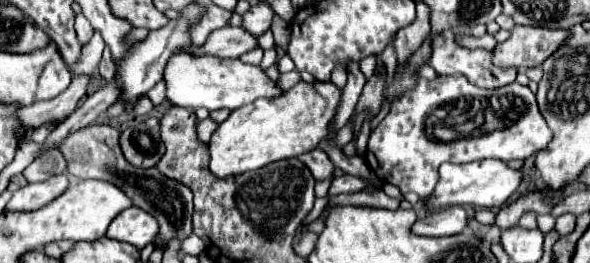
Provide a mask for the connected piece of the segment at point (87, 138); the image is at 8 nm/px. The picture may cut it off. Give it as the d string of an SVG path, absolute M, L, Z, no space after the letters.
M88 125L72 135L68 135L60 149L68 161L68 173L76 179L102 179L116 187L120 187L136 207L154 215L160 223L160 237L162 243L170 237L186 237L192 233L192 191L184 183L162 175L156 167L154 169L138 169L130 165L120 149L120 129L110 125Z

